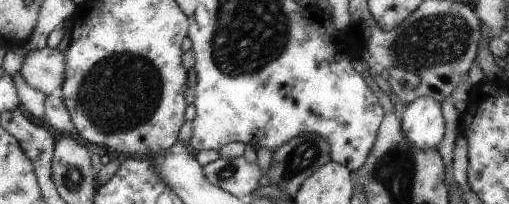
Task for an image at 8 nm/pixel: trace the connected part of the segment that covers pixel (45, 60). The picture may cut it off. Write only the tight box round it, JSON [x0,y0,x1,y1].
[18,47,65,96]

